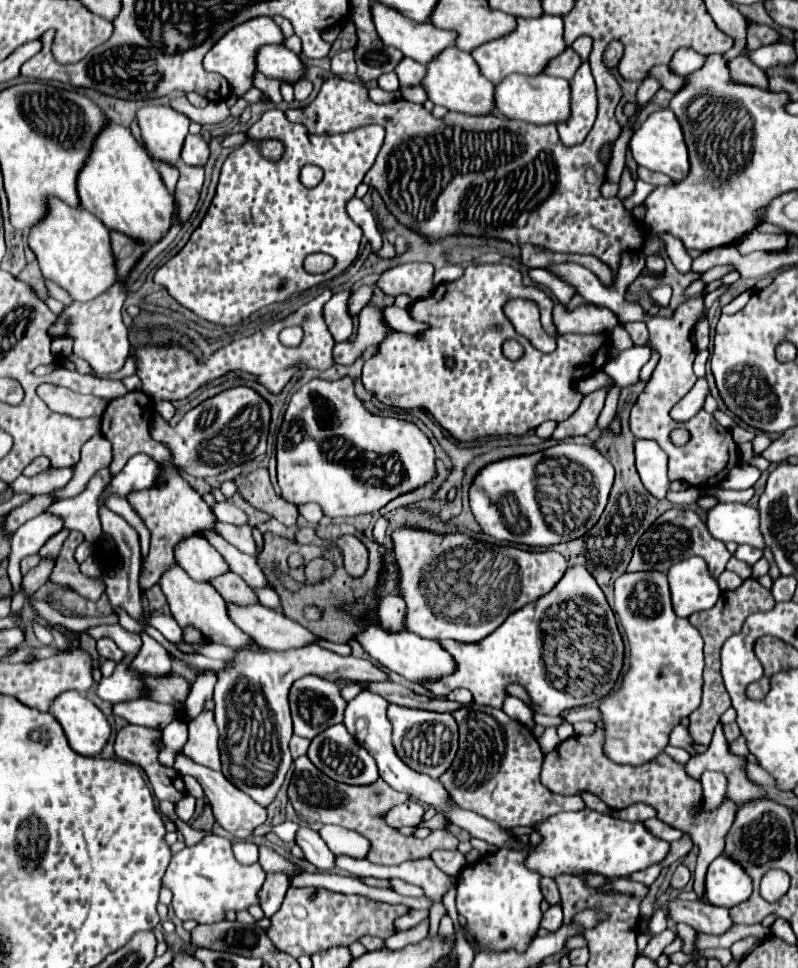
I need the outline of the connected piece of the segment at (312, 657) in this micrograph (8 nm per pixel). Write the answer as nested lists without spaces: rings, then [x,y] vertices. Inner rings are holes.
[[[303,646],[303,648],[285,650],[285,652],[243,650],[235,658],[235,666],[223,670],[215,684],[213,700],[215,700],[215,722],[219,726],[219,750],[221,750],[221,764],[223,764],[221,772],[229,782],[233,782],[245,794],[253,796],[253,800],[259,802],[261,806],[269,806],[275,800],[275,796],[285,780],[285,774],[293,762],[291,754],[289,754],[289,740],[293,736],[293,724],[291,724],[291,712],[289,712],[289,688],[293,686],[295,680],[309,676],[309,674],[319,676],[329,682],[335,682],[335,680],[351,680],[351,682],[353,680],[357,680],[357,682],[387,680],[387,676],[377,666],[373,666],[369,660],[361,660],[361,658],[353,658],[353,656],[339,656],[339,654],[319,648],[319,646]],[[235,732],[255,732],[255,734],[243,734],[243,738],[239,740],[239,734],[235,736]]]

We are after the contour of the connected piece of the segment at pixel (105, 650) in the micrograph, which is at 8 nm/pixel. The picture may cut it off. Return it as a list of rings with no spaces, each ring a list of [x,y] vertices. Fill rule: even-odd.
[[[109,638],[97,640],[97,652],[99,652],[99,656],[115,660],[115,662],[121,662],[125,658],[125,652],[121,648],[117,648],[117,644],[113,640],[109,640]]]

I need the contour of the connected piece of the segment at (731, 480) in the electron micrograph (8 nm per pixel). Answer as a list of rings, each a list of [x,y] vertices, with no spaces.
[[[739,464],[739,472],[731,472],[719,488],[731,488],[731,490],[747,490],[759,480],[761,472],[749,464]]]

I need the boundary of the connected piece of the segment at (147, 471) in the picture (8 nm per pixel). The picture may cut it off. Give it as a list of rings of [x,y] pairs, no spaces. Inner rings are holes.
[[[145,454],[133,456],[127,462],[127,466],[119,472],[119,476],[111,478],[109,486],[105,488],[105,492],[99,498],[99,506],[103,506],[103,500],[109,494],[127,496],[133,490],[145,490],[145,488],[153,486],[155,478],[157,478],[157,472],[159,472],[159,466],[149,456],[145,456]]]

